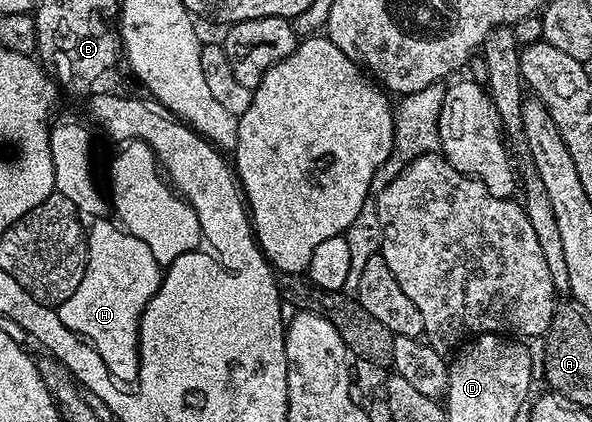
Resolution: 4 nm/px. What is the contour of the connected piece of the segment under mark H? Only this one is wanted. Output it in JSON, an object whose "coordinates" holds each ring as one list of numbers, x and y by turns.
{"coordinates":[[96,219,87,230,88,262,78,289,59,307,70,332,102,355,106,371,117,383,135,382,140,370,140,320,160,286,162,266,150,247,115,220]]}

